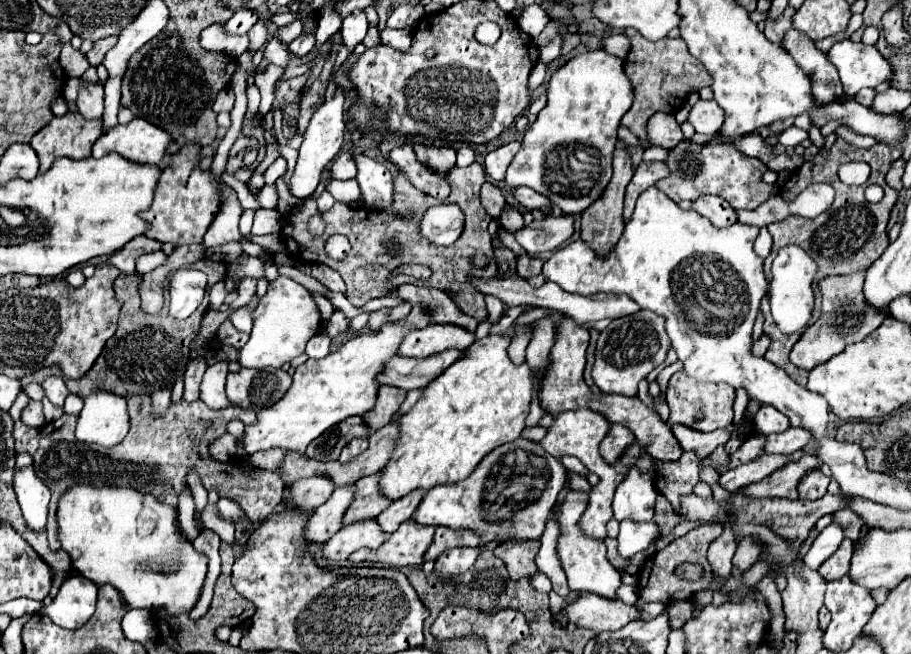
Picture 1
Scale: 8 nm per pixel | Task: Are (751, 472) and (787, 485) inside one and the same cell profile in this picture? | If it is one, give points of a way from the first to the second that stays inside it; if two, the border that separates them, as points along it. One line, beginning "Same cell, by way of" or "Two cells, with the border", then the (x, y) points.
Two cells, with the border (739, 491), (745, 486), (763, 483), (764, 479), (773, 474), (775, 470), (780, 470), (783, 466), (788, 465), (789, 462), (799, 460)

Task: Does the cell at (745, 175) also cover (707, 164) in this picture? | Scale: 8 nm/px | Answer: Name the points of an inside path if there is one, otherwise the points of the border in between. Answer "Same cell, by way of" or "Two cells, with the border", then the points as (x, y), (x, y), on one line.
Same cell, by way of (726, 171)

